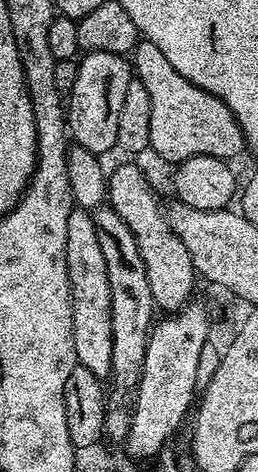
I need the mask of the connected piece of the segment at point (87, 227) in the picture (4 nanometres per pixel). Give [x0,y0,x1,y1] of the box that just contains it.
[66,210,112,378]

